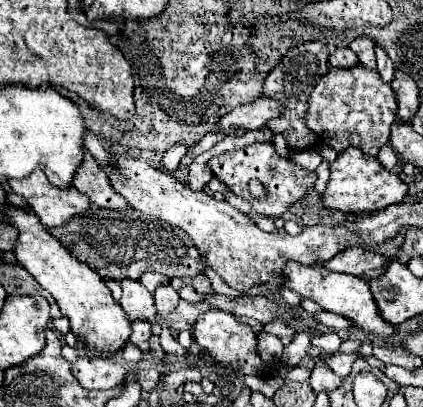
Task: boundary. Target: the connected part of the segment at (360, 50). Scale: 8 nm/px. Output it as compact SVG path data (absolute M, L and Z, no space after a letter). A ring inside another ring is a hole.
M360 36L356 38L352 44L350 44L352 52L358 56L358 62L360 66L366 66L366 68L376 68L376 56L374 56L374 44L370 38L366 36Z

